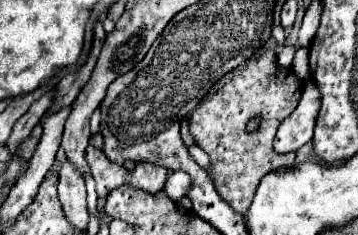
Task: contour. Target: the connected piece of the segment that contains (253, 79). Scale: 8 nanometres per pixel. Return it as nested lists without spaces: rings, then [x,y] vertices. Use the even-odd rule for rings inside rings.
[[[265,50],[257,60],[249,60],[241,72],[207,98],[203,108],[199,104],[197,110],[193,110],[189,132],[195,138],[195,144],[209,154],[211,180],[217,192],[237,214],[245,214],[253,200],[255,188],[267,172],[293,166],[295,154],[277,154],[273,150],[273,138],[277,126],[297,108],[301,90],[303,82],[293,68],[279,66],[277,54]],[[253,118],[259,118],[259,126],[249,132],[247,124]]]

